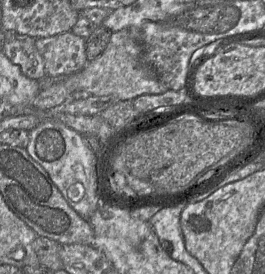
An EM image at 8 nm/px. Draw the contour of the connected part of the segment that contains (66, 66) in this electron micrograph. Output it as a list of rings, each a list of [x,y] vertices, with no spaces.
[[[71,31],[37,38],[35,44],[43,58],[45,74],[50,79],[73,75],[89,62],[86,55],[86,39]]]

